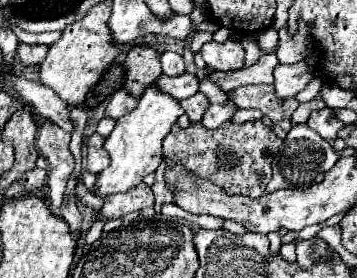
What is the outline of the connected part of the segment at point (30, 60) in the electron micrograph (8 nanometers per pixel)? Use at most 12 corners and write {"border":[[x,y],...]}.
{"border":[[18,44],[18,58],[26,66],[41,63],[47,45]]}

